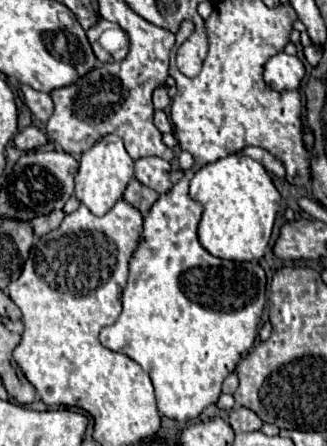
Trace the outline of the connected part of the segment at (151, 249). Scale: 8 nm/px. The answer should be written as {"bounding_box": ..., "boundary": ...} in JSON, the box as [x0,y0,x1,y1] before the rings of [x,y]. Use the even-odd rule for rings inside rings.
{"bounding_box":[100,169,266,421],"boundary":[[[194,169],[184,171],[184,177],[168,193],[162,193],[144,217],[140,243],[130,259],[128,285],[122,297],[124,309],[114,325],[100,331],[100,343],[106,349],[130,357],[150,375],[156,389],[158,411],[174,421],[194,419],[208,405],[218,401],[222,381],[252,349],[266,305],[266,275],[258,261],[224,261],[200,245],[197,230],[202,205],[188,195],[192,177]]]}

